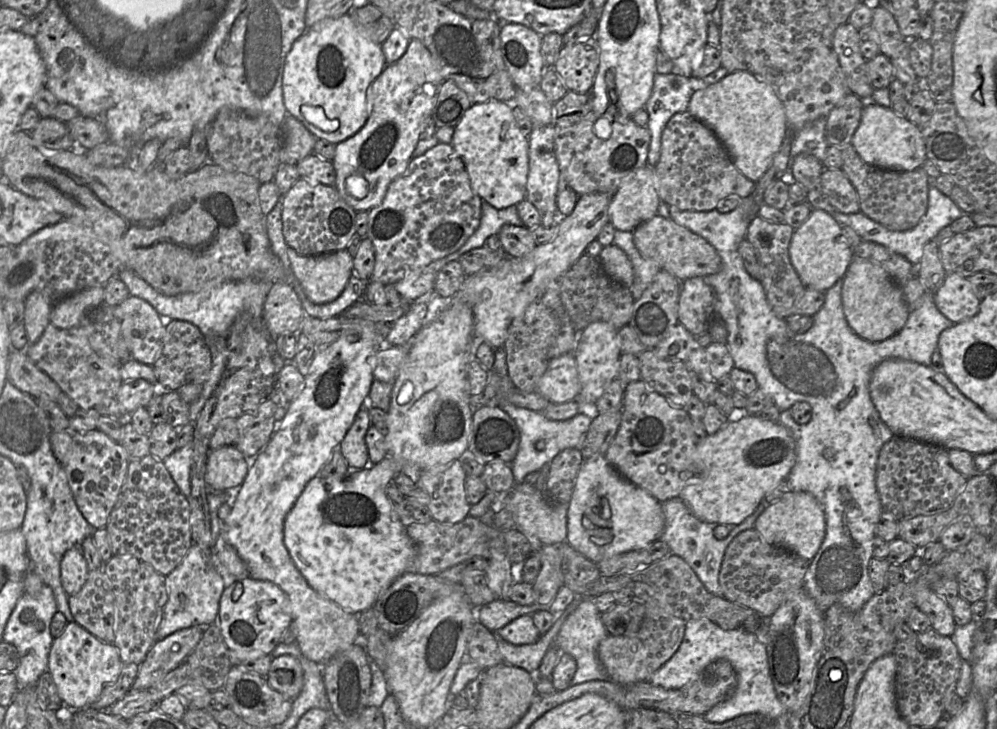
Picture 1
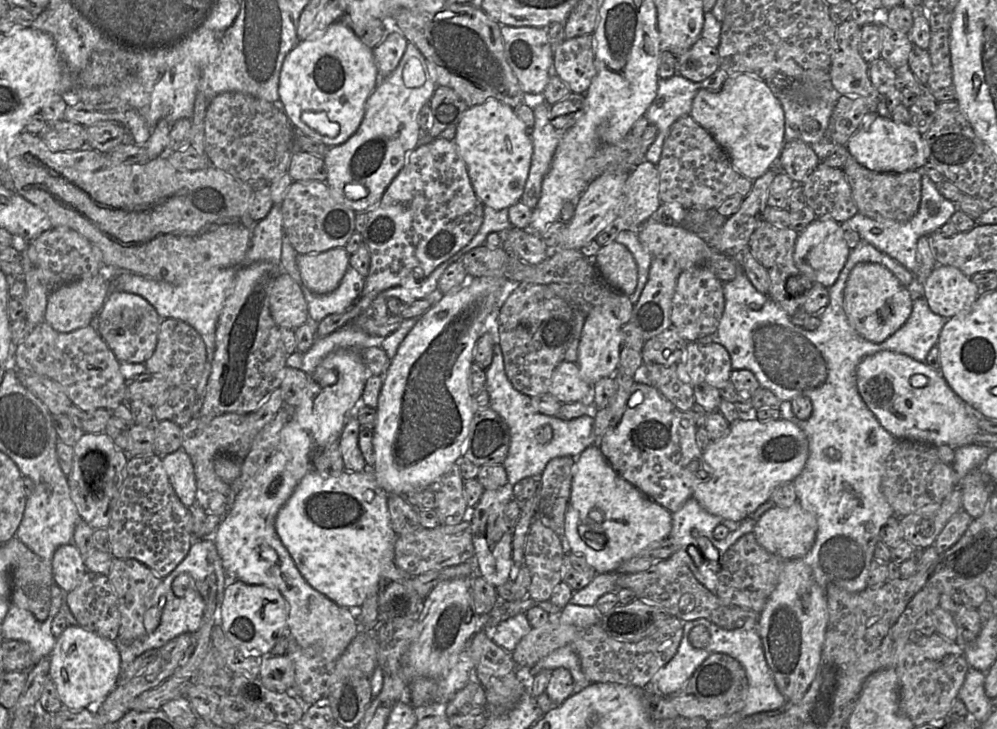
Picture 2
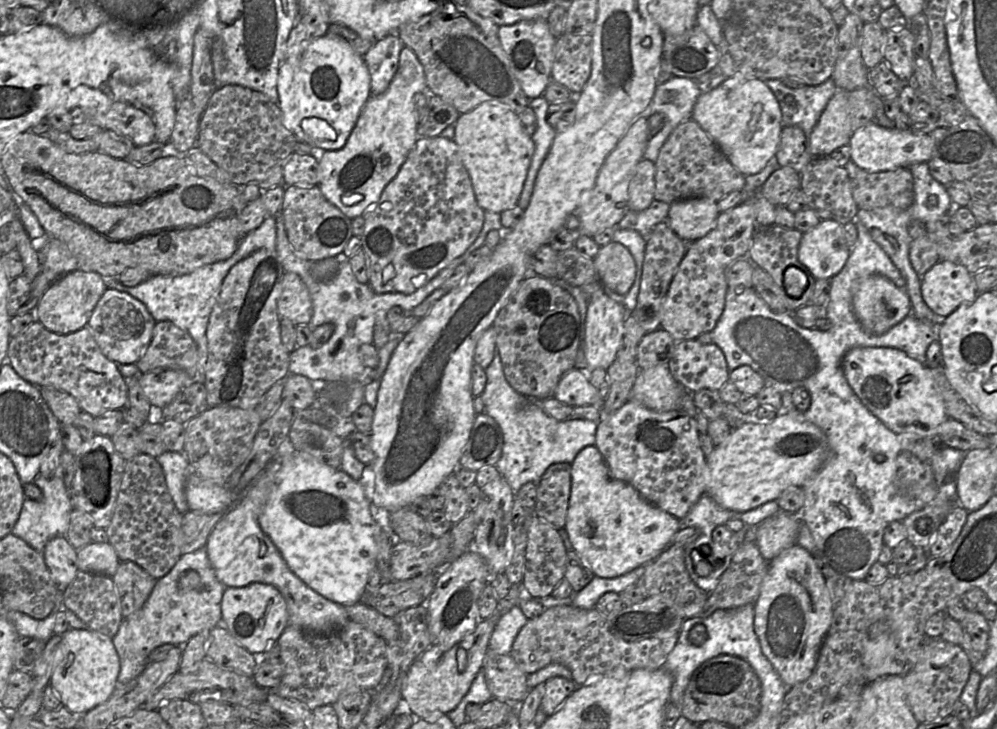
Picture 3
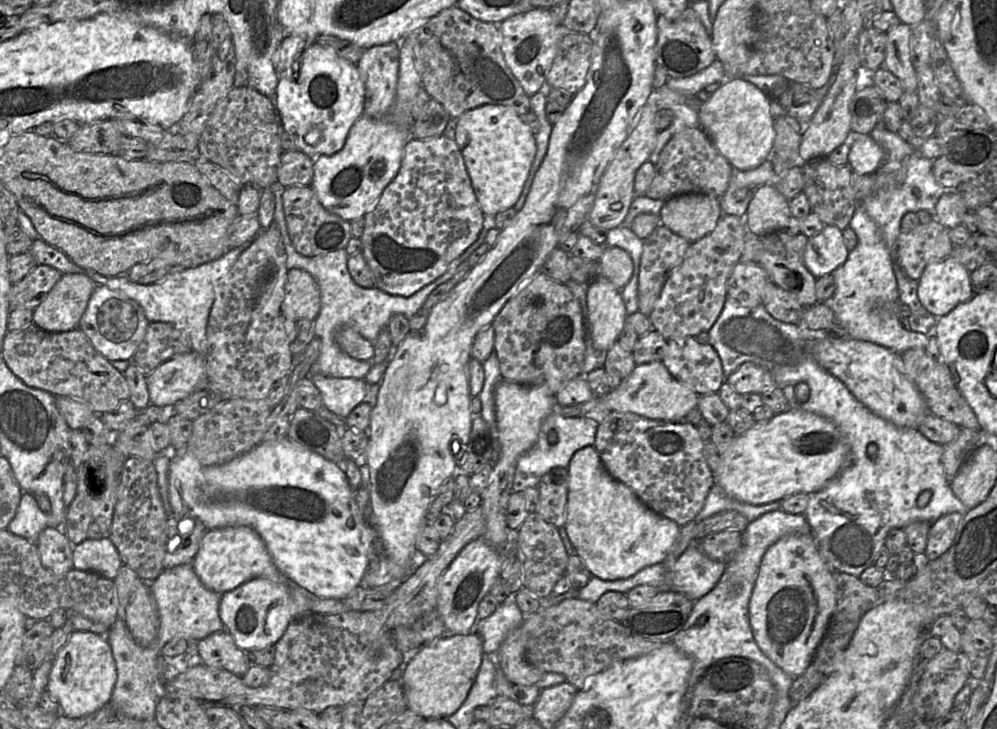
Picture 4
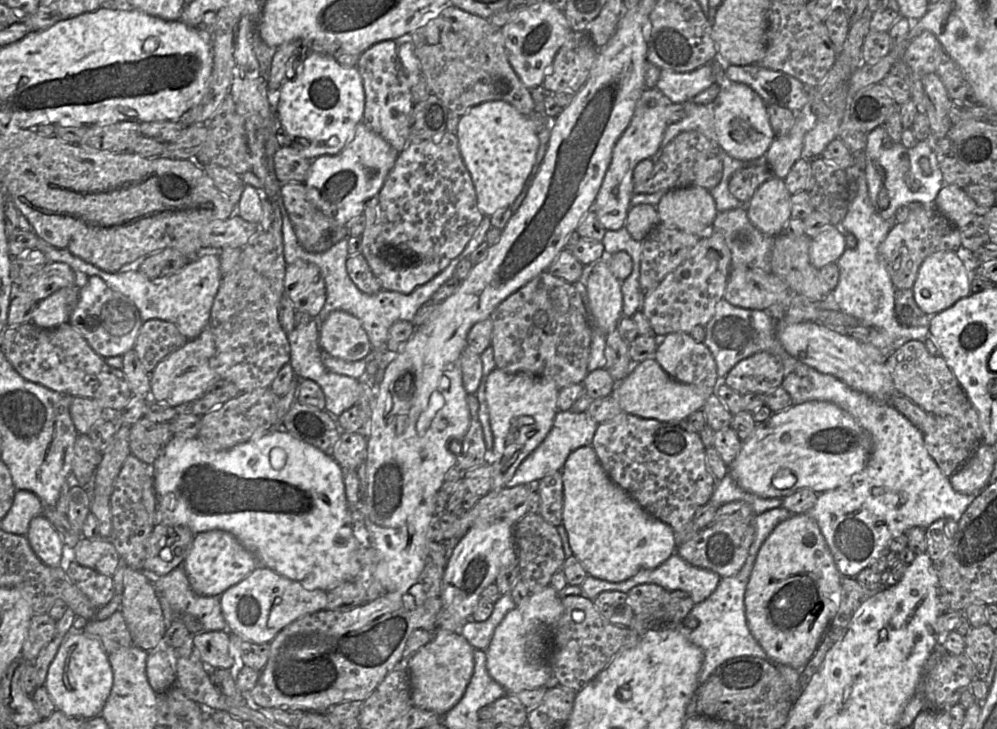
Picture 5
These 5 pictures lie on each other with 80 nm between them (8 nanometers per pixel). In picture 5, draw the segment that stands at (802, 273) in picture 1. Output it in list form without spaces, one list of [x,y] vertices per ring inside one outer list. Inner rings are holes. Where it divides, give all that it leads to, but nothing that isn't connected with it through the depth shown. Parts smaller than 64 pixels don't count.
[[[829,226],[813,237],[809,249],[811,264],[820,270],[830,263],[836,263],[846,249],[844,235],[840,227]]]

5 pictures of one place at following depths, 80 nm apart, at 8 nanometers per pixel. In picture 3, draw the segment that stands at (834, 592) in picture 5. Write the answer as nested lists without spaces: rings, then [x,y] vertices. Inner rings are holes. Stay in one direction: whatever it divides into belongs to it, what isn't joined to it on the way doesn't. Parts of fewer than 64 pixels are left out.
[[[795,544],[769,561],[759,597],[754,603],[754,630],[764,656],[788,687],[807,680],[812,674],[832,617],[832,602],[822,569],[810,552]]]

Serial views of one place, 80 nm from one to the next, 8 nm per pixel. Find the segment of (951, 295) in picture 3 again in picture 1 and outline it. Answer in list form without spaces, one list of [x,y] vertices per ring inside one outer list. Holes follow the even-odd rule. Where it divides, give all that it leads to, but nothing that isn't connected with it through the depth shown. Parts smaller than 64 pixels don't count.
[[[957,273],[946,275],[933,298],[938,310],[954,324],[975,316],[981,302],[969,280]]]

